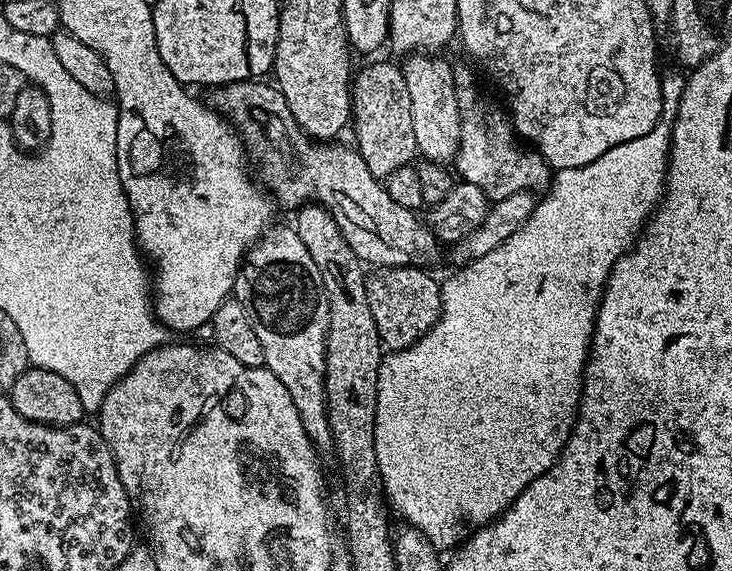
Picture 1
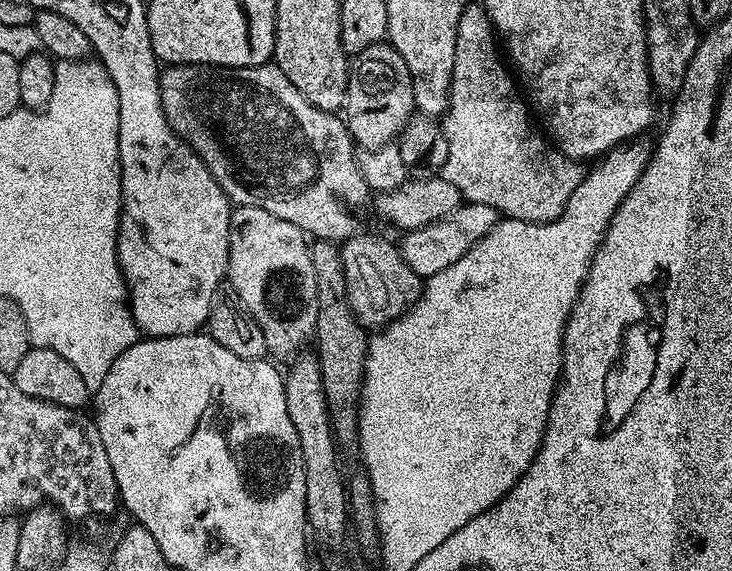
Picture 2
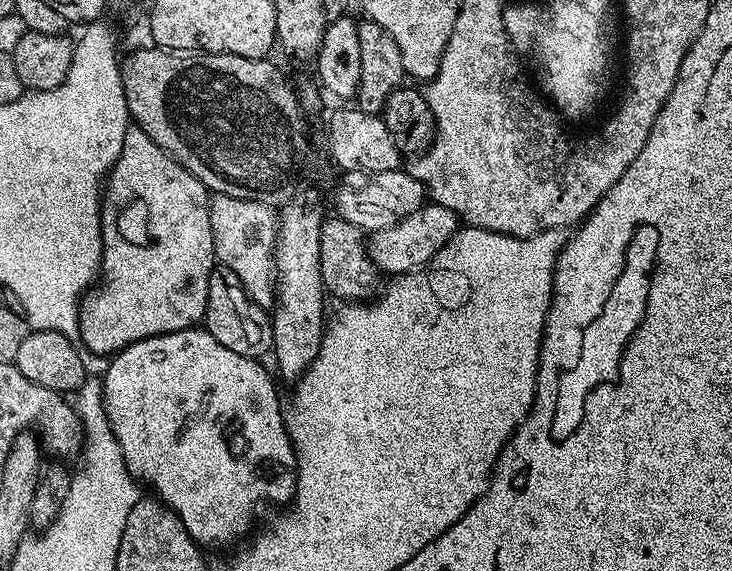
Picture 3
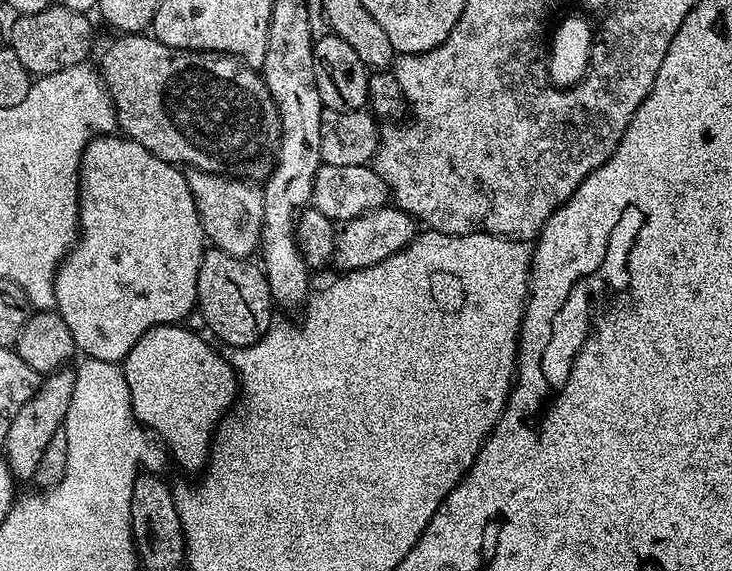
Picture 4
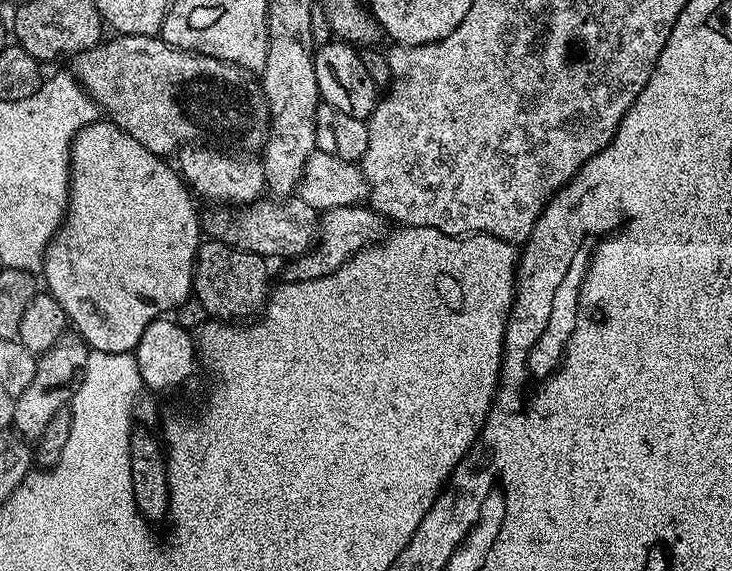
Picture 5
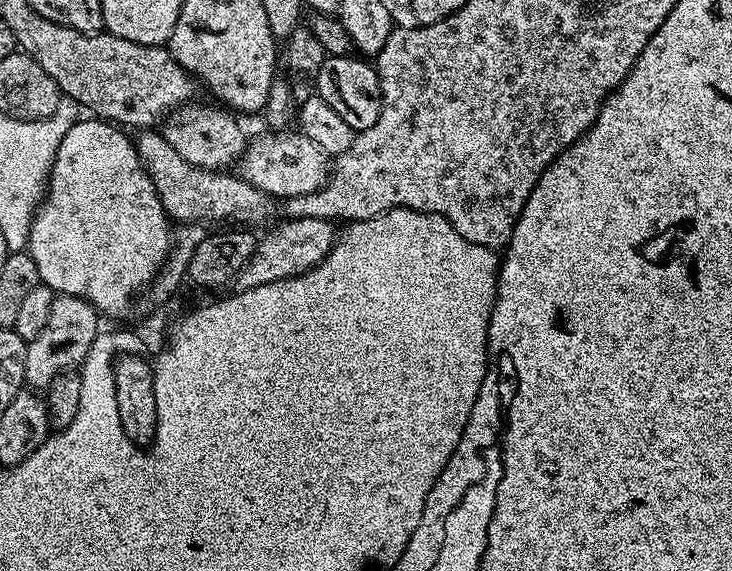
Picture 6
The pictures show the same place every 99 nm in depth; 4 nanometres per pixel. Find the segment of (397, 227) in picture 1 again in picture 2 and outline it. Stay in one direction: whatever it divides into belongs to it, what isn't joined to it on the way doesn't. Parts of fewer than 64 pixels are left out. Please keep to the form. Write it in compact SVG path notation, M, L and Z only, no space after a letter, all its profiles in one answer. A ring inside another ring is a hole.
M275 63L249 68L174 64L161 71L160 97L172 129L202 158L233 205L270 210L316 240L343 242L361 231L364 211L370 208L370 189L360 173L358 150L347 123L337 113L323 112L306 102L302 90Z

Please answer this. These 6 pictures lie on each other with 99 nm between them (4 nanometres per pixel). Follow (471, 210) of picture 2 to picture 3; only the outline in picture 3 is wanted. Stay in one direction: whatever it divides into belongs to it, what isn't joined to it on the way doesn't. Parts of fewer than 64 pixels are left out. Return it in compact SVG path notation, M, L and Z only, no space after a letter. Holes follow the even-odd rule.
M428 202L414 214L402 218L402 222L371 233L366 240L368 253L381 273L389 277L401 276L403 272L414 272L427 266L434 254L438 254L438 250L442 250L442 246L446 246L450 237L456 234L459 226L460 220L455 212L447 210L441 204Z

